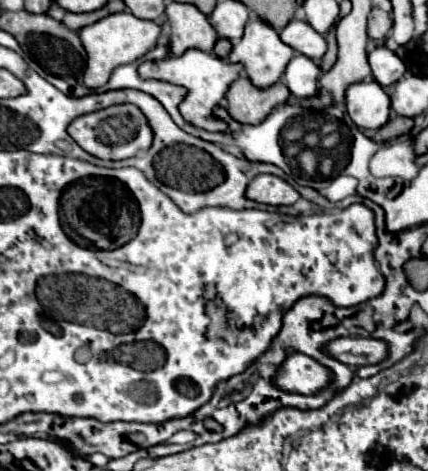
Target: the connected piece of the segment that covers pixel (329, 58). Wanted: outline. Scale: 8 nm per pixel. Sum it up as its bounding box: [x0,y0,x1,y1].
[321,29,337,71]

